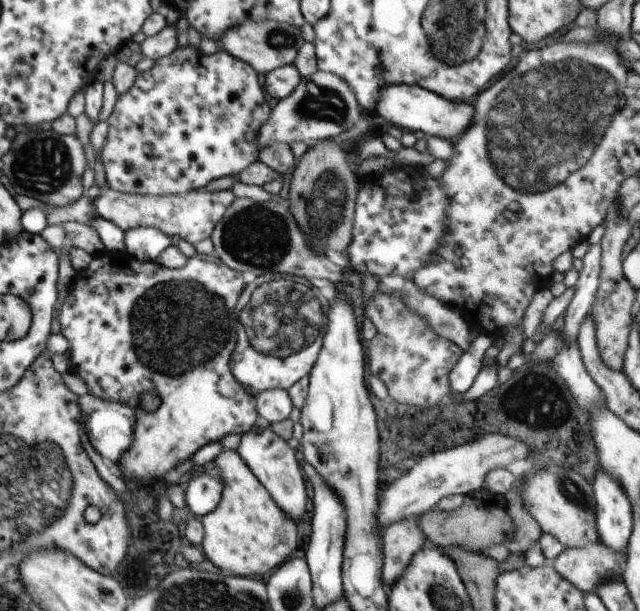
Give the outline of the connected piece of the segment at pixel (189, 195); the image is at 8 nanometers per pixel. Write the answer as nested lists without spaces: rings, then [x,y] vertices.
[[[109,187],[94,199],[94,207],[100,217],[111,221],[122,231],[130,231],[137,227],[153,227],[160,229],[168,237],[178,236],[195,245],[210,238],[214,227],[235,199],[236,195],[232,189],[208,192],[200,188],[176,195],[150,196],[120,193]]]

